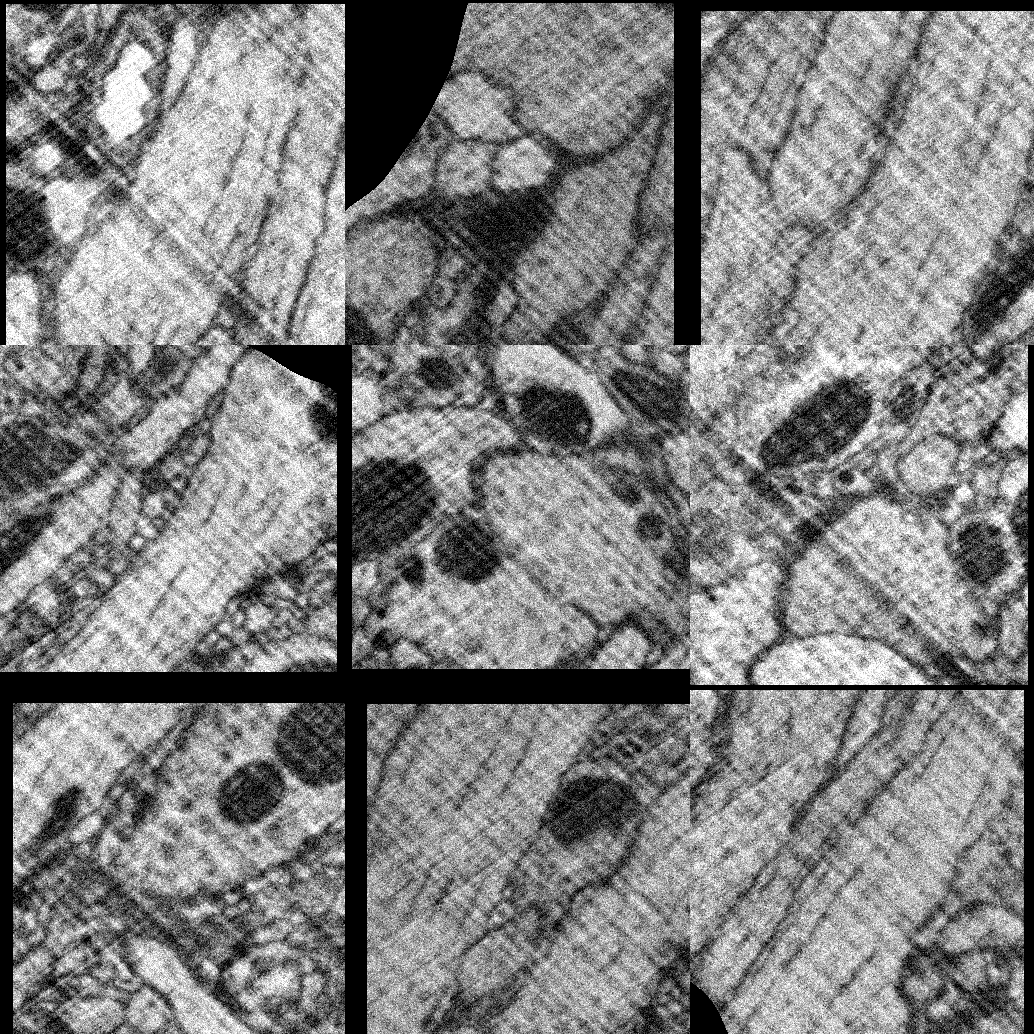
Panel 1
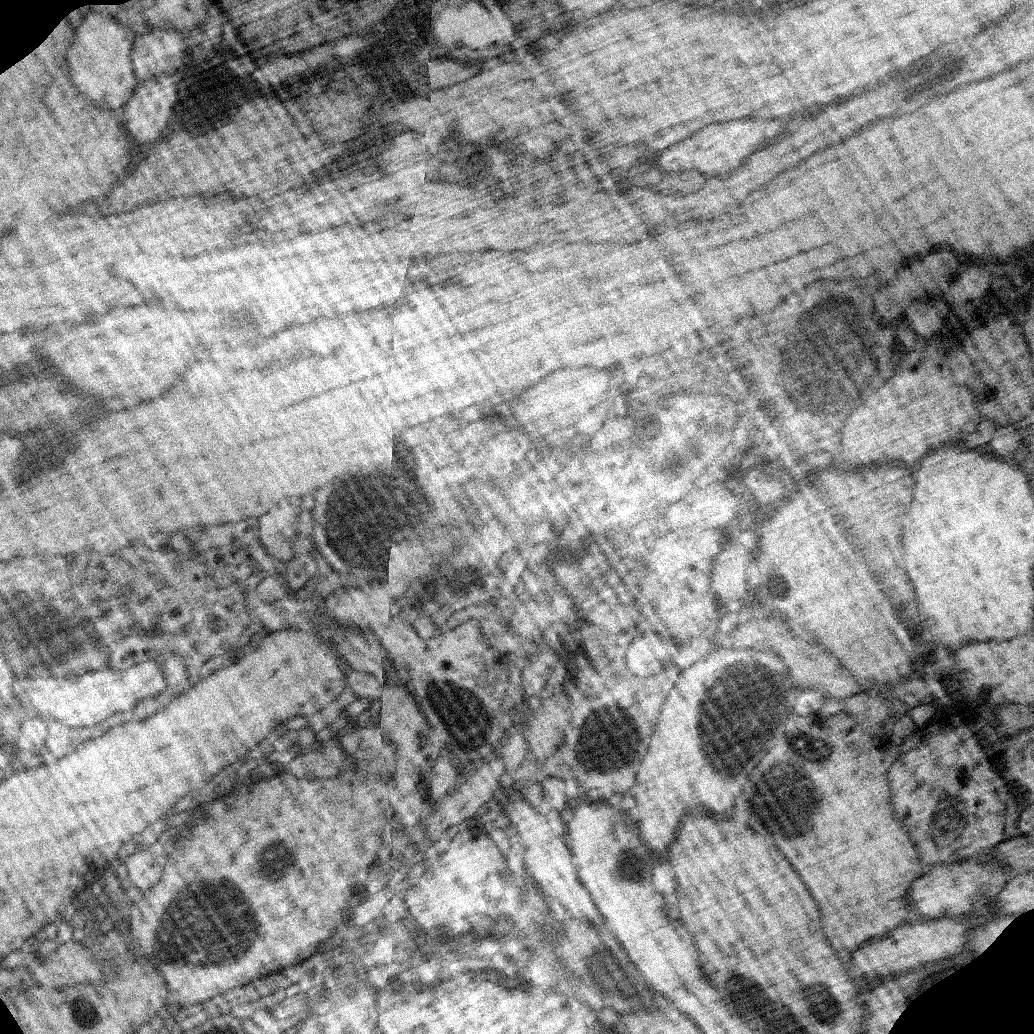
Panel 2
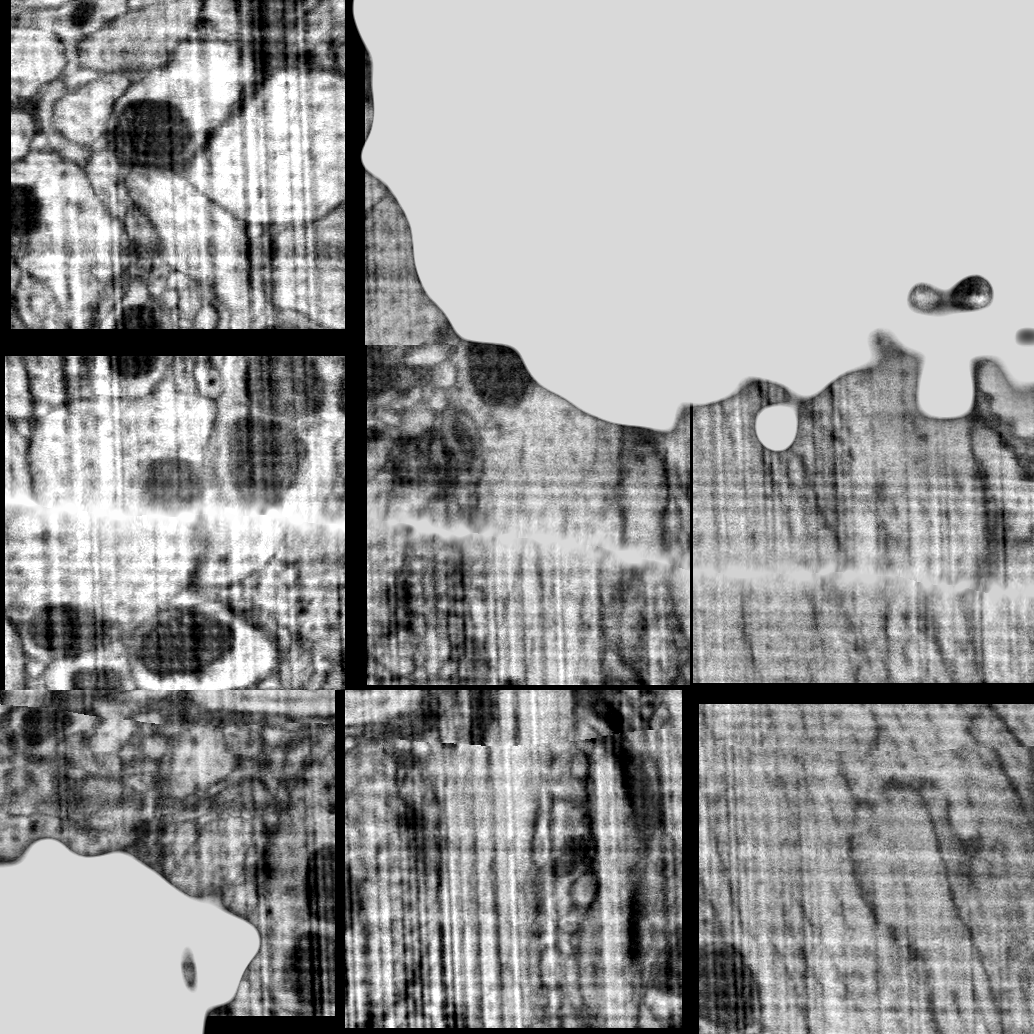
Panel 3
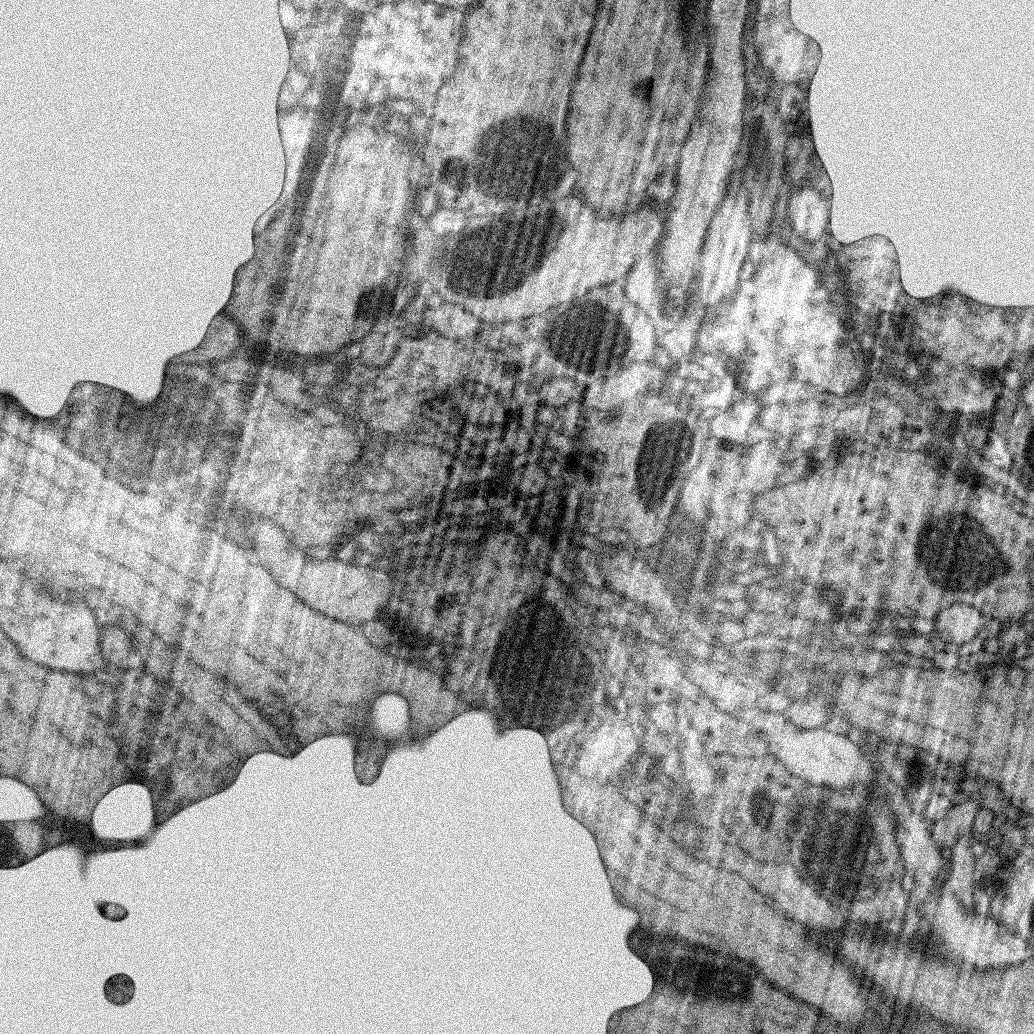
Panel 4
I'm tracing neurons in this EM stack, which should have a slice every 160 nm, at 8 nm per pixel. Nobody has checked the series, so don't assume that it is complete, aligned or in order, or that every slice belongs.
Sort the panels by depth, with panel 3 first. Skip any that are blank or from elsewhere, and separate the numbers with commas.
3, 1, 2, 4

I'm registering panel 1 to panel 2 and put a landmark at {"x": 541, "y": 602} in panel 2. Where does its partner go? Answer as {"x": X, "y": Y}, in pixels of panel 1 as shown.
{"x": 680, "y": 1015}

